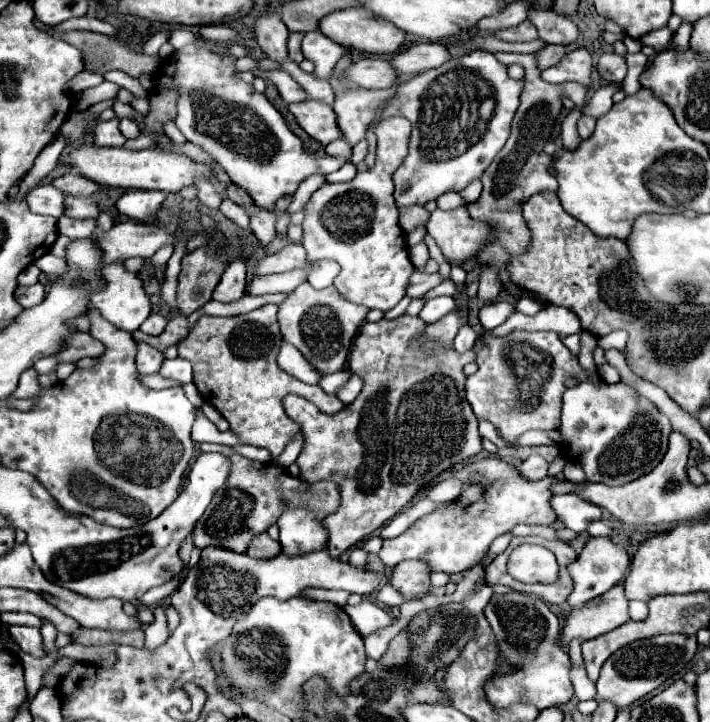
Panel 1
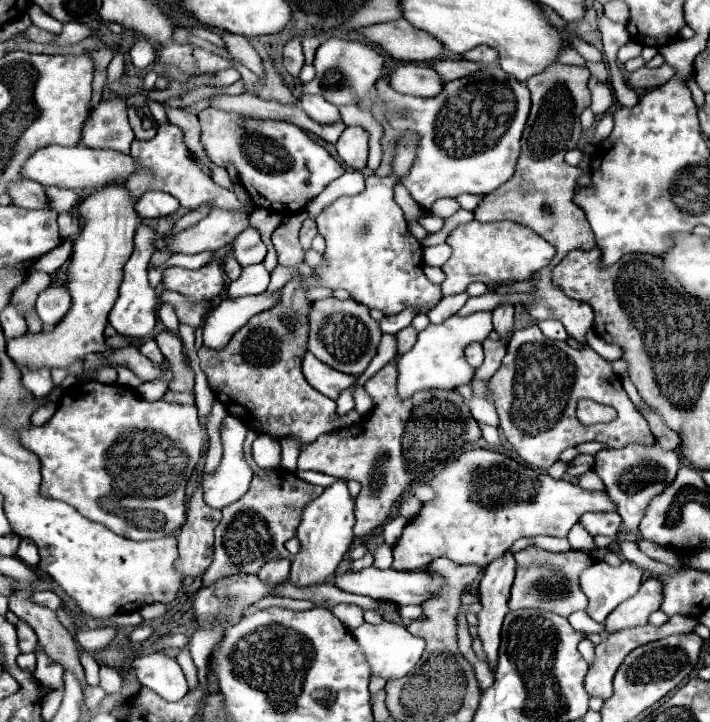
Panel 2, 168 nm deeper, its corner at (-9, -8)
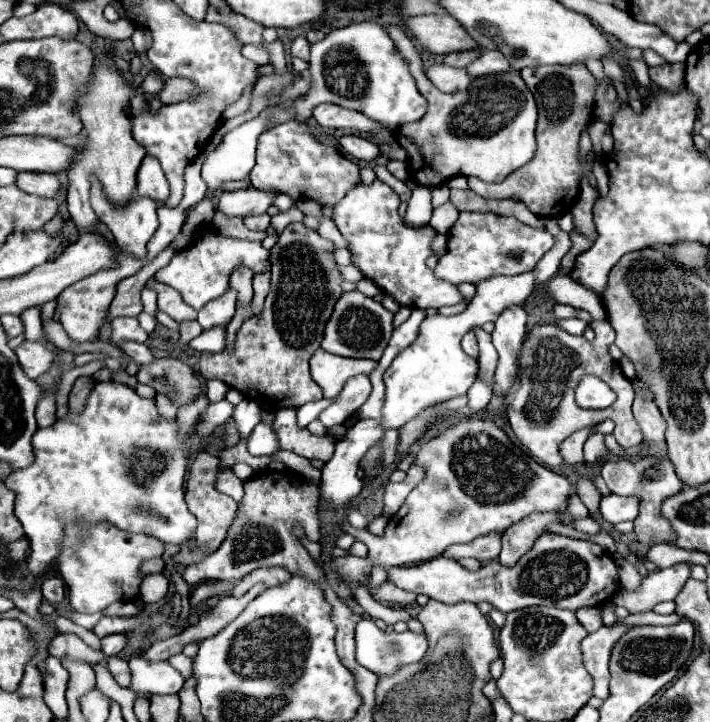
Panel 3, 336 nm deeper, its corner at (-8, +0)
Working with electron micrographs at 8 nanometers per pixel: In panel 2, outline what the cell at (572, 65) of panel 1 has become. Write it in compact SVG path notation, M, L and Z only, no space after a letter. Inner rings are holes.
M595 76L589 78L589 90L591 90L591 106L589 108L593 110L595 116L603 116L609 110L609 106L613 104L613 90L607 84L599 82Z

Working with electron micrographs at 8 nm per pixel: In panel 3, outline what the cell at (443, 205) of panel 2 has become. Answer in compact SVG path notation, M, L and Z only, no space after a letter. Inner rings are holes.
M442 184L440 188L432 188L432 206L433 208L438 208L442 206L444 202L448 202L450 198L450 188L446 184Z

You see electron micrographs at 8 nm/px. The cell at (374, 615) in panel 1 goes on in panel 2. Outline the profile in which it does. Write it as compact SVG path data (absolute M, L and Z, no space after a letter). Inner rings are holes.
M365 622L357 630L353 630L353 636L355 636L361 652L369 660L371 674L379 676L383 680L407 676L415 668L415 664L419 662L419 658L425 650L425 640L423 638L409 634L409 630L405 626L395 624L395 622L383 622L383 624L367 624Z

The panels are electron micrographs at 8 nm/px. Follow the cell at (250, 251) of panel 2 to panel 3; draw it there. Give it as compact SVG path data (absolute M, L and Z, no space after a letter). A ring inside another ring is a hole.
M260 214L260 216L248 216L244 218L244 224L248 230L258 230L258 232L264 232L270 224L270 216L268 214Z

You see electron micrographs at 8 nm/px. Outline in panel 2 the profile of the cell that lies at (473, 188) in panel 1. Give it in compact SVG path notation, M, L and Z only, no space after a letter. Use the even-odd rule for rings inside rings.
M461 194L461 196L457 196L455 200L459 202L461 208L465 208L465 210L475 210L477 204L481 202L481 196L475 196L475 194Z

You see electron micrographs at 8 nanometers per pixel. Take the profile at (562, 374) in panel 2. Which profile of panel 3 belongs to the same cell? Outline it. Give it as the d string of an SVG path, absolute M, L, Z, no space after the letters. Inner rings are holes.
M606 320L594 322L594 334L596 338L590 342L584 336L570 336L554 324L538 324L522 340L522 350L518 356L518 374L504 396L504 410L516 438L544 466L562 464L558 446L564 438L568 438L576 430L604 422L606 418L610 418L616 424L614 436L622 448L638 446L642 442L642 430L632 414L632 382L624 378L620 364L614 362L608 352L608 346L614 342L612 326ZM586 374L604 380L616 392L618 400L604 410L580 408L574 400L574 390Z

